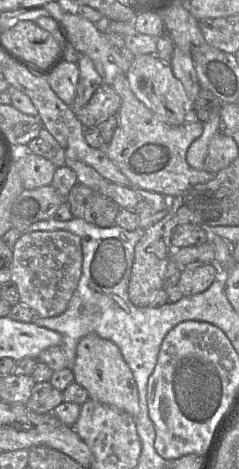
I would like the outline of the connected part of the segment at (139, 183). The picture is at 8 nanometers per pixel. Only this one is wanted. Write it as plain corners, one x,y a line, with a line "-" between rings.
126,74
117,75
112,87
121,98
119,123
111,142
105,145
110,160
137,189
156,192
173,198
188,188
206,183
216,173
192,168
186,160
190,145
203,133
203,123
189,119
182,125
169,125
139,101
130,89

